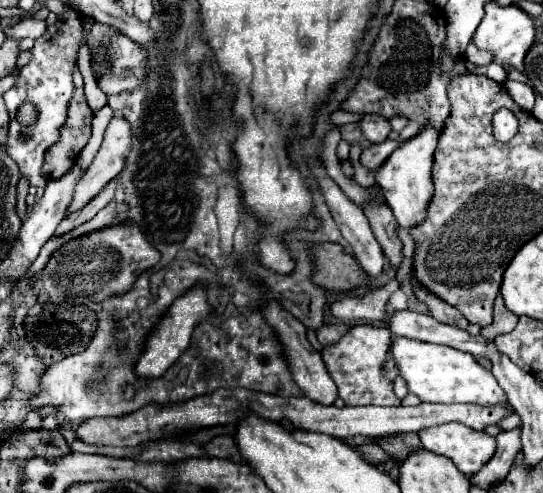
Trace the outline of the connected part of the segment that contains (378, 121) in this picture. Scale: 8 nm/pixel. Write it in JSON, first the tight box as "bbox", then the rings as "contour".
{"bbox":[358,113,390,143],"contour":[[[372,113],[362,115],[360,121],[358,121],[358,127],[362,129],[364,137],[366,137],[368,141],[372,141],[372,143],[382,143],[382,141],[388,137],[388,133],[390,133],[388,121],[386,121],[384,117],[372,115]]]}

